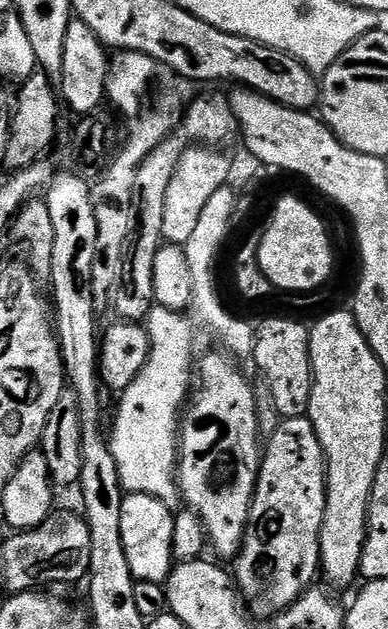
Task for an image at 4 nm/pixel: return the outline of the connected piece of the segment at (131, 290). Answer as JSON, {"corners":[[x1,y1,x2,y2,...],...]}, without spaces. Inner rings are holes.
{"corners":[[226,97,197,98,186,107,185,113,171,137,153,148,145,156,143,163,139,165,137,237,134,239,133,249,129,254,129,269,122,280,114,283,113,293,109,298,109,302,115,305,115,310,119,313,116,315,128,322,142,323,156,305,155,293,153,292,153,256,164,241,162,217,164,215,166,189,178,162,182,158,182,154,186,152,189,144,218,144,217,142,225,141,231,133,234,135,237,130,235,117,231,115,230,101]]}

